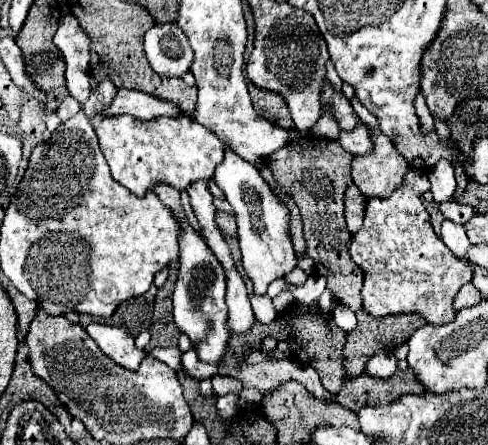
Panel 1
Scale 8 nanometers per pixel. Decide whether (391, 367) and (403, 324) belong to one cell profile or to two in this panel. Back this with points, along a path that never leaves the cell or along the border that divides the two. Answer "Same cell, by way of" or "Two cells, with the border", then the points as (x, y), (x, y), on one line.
Two cells, with the border (365, 372), (365, 365), (367, 364), (367, 361), (375, 353), (377, 353), (377, 351), (383, 350), (393, 352)

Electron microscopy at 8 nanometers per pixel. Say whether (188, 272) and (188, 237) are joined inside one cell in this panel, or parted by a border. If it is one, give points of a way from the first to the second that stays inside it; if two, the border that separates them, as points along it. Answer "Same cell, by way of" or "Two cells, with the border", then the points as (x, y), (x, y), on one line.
Same cell, by way of (189, 255)

